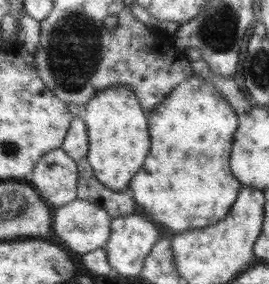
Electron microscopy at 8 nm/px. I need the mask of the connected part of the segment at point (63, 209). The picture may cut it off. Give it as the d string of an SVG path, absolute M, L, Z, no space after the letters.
M76 198L54 209L51 226L52 232L57 236L53 236L52 239L59 238L59 244L67 248L71 254L87 254L92 250L104 248L109 240L111 221L109 213L98 204Z

